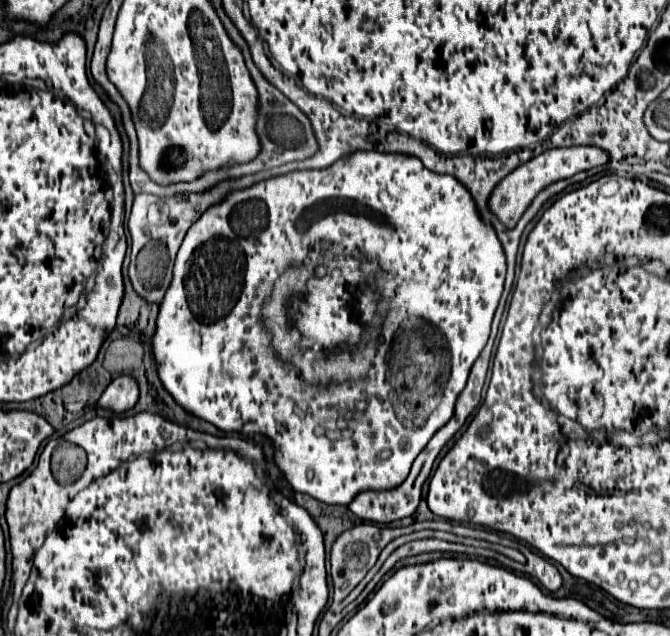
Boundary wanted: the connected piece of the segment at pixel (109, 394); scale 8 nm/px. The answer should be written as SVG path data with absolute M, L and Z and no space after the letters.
M119 375L115 377L109 387L103 391L99 405L113 409L115 413L131 409L139 399L139 385L137 379L131 375Z

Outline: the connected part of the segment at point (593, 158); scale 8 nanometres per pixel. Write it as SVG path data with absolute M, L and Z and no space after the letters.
M577 145L577 147L547 149L547 151L543 151L541 155L533 157L531 161L519 165L513 173L509 173L505 179L501 179L501 181L495 185L495 189L493 189L491 197L489 197L489 211L491 211L507 229L511 229L511 227L517 225L517 221L519 221L519 217L523 215L525 207L531 203L531 199L535 199L535 195L537 195L543 187L547 187L547 185L551 185L551 183L555 183L555 181L559 181L559 179L567 179L567 177L571 177L571 175L575 175L575 173L579 173L579 171L587 171L587 169L591 169L591 167L605 165L605 163L609 161L607 157L609 157L607 151L603 151L601 147L595 147L595 145L593 145L593 147L589 147L589 145Z

